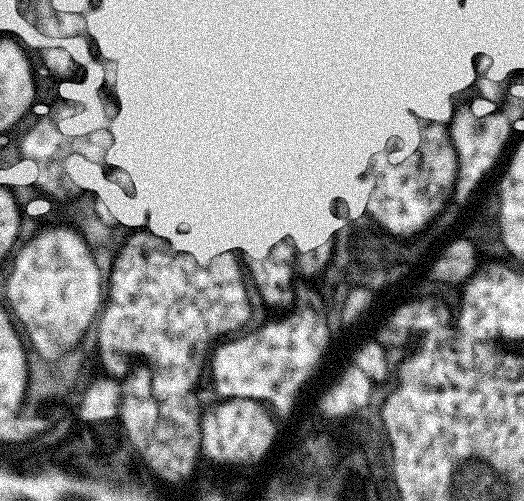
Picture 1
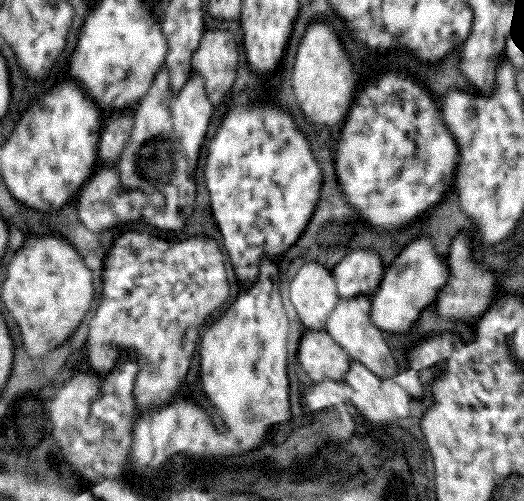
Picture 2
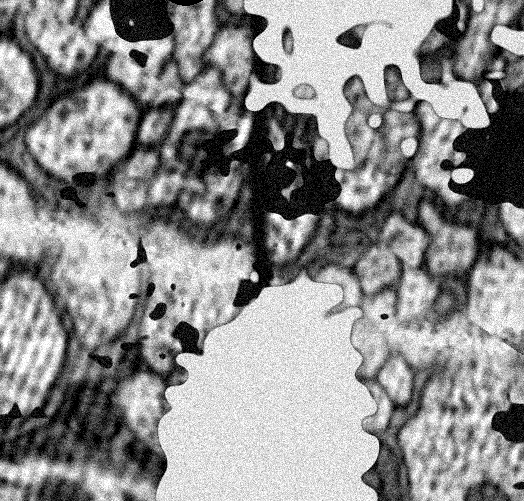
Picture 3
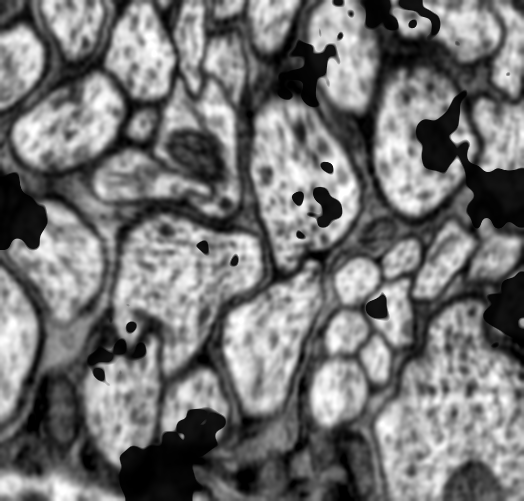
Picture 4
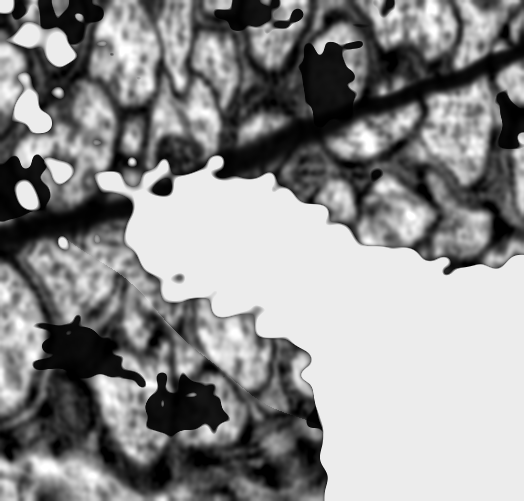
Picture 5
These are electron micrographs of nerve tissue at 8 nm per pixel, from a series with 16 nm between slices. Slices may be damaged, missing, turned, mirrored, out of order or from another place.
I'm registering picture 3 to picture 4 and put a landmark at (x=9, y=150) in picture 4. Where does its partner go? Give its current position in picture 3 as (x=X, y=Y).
(x=31, y=159)

